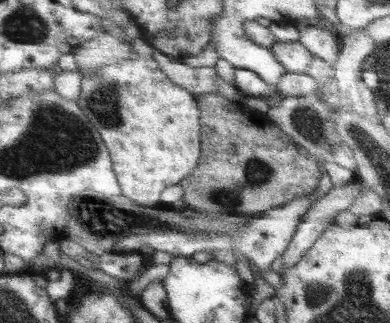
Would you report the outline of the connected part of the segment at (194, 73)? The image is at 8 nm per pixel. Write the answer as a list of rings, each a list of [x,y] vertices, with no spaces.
[[[155,49],[153,57],[176,85],[187,88],[196,96],[219,93],[219,87],[216,85],[216,80],[220,79],[217,75],[217,67],[189,67],[181,60],[172,59],[159,49]]]

